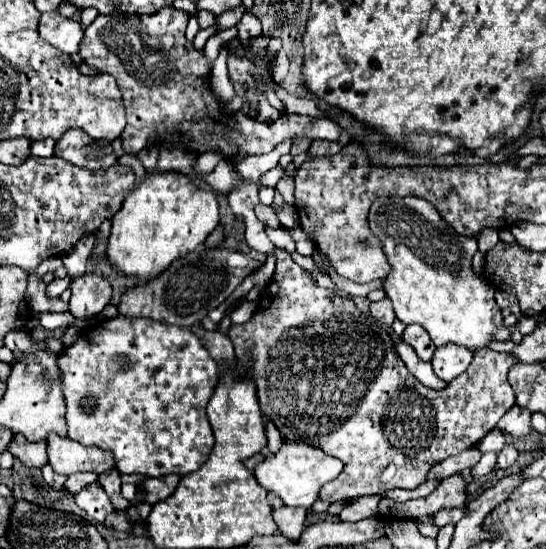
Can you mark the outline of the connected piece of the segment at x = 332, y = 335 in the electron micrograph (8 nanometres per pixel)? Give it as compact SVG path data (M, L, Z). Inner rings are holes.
M285 139L267 155L249 155L243 163L235 163L235 171L241 181L227 193L229 207L235 215L245 217L247 245L259 253L275 251L277 267L271 283L261 291L263 299L259 299L255 315L243 325L231 325L227 335L233 341L239 365L245 365L247 377L255 383L261 411L277 425L281 435L291 441L311 443L343 461L343 471L337 479L323 485L319 499L329 503L341 499L355 501L363 495L379 495L397 487L415 489L425 481L435 463L477 445L497 427L497 421L515 403L515 393L507 381L507 373L517 359L511 353L495 353L489 347L479 347L467 371L447 383L445 389L431 391L421 385L399 359L389 327L383 327L383 331L365 331L367 327L359 323L347 323L347 299L317 287L307 271L301 269L287 251L273 247L265 235L265 225L253 211L259 203L257 193L261 175L275 167L283 153L289 153L291 143L293 139Z

